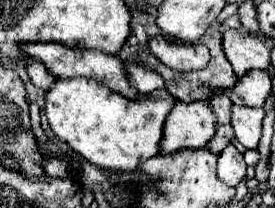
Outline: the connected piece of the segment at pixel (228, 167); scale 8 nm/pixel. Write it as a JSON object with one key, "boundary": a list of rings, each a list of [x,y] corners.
{"boundary":[[[229,144],[221,154],[217,162],[217,176],[227,184],[227,186],[237,186],[245,178],[247,164],[243,160],[243,154]]]}

